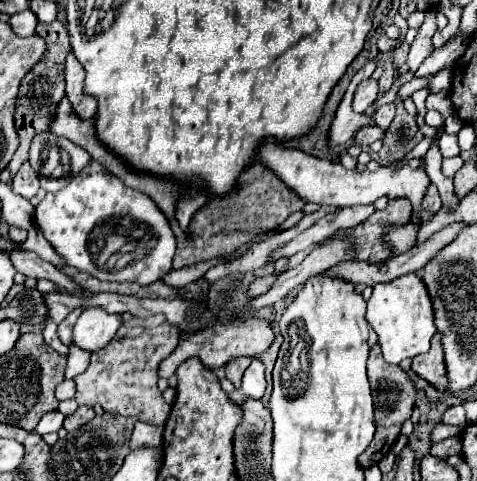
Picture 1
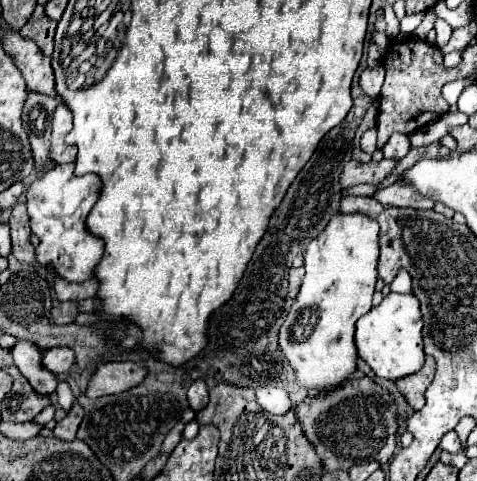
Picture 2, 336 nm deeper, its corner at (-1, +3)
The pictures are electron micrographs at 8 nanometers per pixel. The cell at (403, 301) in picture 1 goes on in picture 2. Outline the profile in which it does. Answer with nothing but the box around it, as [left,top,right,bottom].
[355,294,423,380]

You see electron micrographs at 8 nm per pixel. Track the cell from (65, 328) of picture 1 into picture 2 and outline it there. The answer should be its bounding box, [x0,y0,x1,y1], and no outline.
[11,342,57,394]

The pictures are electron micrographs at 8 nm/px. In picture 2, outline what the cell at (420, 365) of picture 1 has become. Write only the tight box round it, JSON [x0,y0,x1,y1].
[395,356,435,410]

